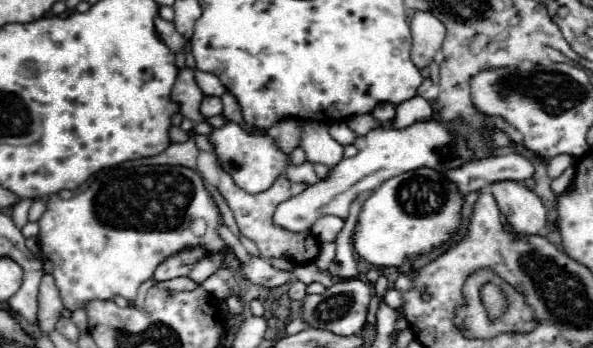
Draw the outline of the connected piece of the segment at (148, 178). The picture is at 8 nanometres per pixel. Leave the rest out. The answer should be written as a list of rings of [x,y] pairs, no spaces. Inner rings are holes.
[[[137,166],[103,170],[87,190],[75,194],[69,200],[59,198],[57,194],[49,196],[47,210],[37,224],[37,238],[45,272],[55,278],[63,306],[71,312],[85,308],[93,300],[113,300],[115,296],[123,296],[125,300],[133,302],[137,298],[139,286],[153,278],[157,264],[161,264],[165,256],[171,256],[173,252],[193,244],[205,244],[209,252],[217,252],[217,248],[229,248],[225,266],[231,272],[237,272],[239,258],[233,254],[233,248],[217,234],[221,218],[211,194],[203,186],[201,176],[195,170],[183,166]]]

